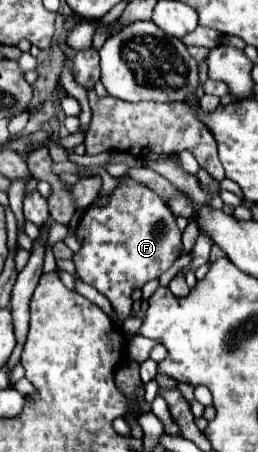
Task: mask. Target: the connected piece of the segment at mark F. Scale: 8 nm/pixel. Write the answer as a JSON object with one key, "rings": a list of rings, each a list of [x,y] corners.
{"rings":[[[124,180],[108,206],[88,208],[76,234],[82,248],[72,256],[72,262],[80,280],[104,294],[120,320],[130,316],[132,292],[164,274],[182,252],[182,232],[176,226],[174,214],[156,192],[134,180]]]}

